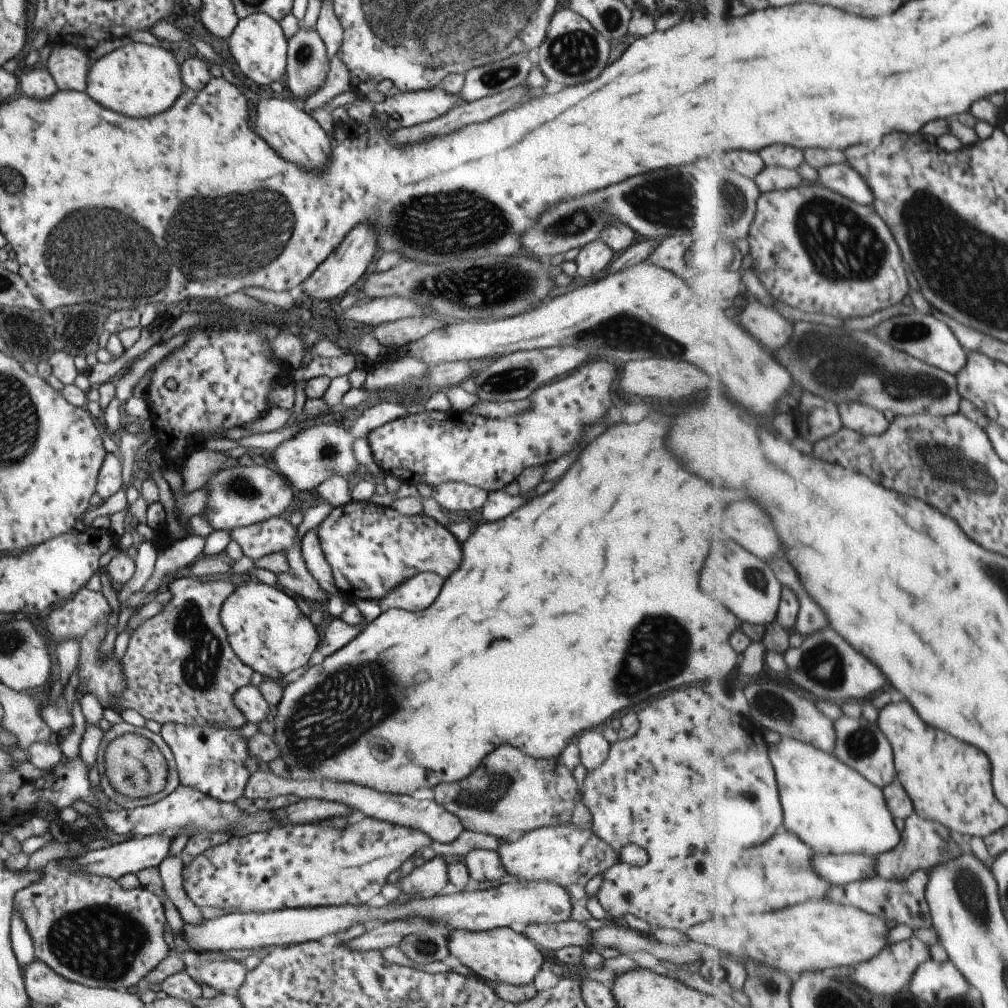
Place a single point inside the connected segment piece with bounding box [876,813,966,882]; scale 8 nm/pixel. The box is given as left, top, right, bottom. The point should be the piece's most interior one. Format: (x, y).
(926, 843)

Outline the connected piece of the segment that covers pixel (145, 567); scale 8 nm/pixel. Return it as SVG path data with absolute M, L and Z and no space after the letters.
M139 540L136 544L137 552L135 557L135 570L133 576L123 586L117 595L117 602L120 610L124 600L133 592L140 590L153 572L155 565L156 550L151 546L149 541Z

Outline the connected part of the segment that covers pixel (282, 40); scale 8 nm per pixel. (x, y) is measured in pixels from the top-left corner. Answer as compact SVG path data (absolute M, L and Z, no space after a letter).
M255 12L238 20L231 35L226 39L229 53L239 70L256 85L277 82L286 72L286 48L288 43L278 22L265 14Z

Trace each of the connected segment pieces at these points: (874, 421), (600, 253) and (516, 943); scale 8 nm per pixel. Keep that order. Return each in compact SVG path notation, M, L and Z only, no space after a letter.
M843 402L839 408L843 426L853 430L855 435L881 436L891 426L891 420L873 406L861 402Z
M595 240L580 247L575 256L576 277L591 278L605 269L613 259L611 251L601 240Z
M497 927L482 931L453 929L446 936L448 952L463 966L470 968L483 980L519 986L531 983L542 963L542 954L529 940L511 931L509 927Z

